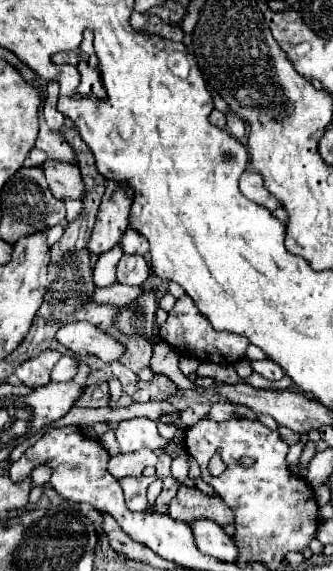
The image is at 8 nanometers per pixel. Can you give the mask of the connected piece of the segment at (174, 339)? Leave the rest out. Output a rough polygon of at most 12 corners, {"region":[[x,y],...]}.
{"region":[[182,295],[158,335],[210,363],[246,357],[244,335],[216,331]]}

